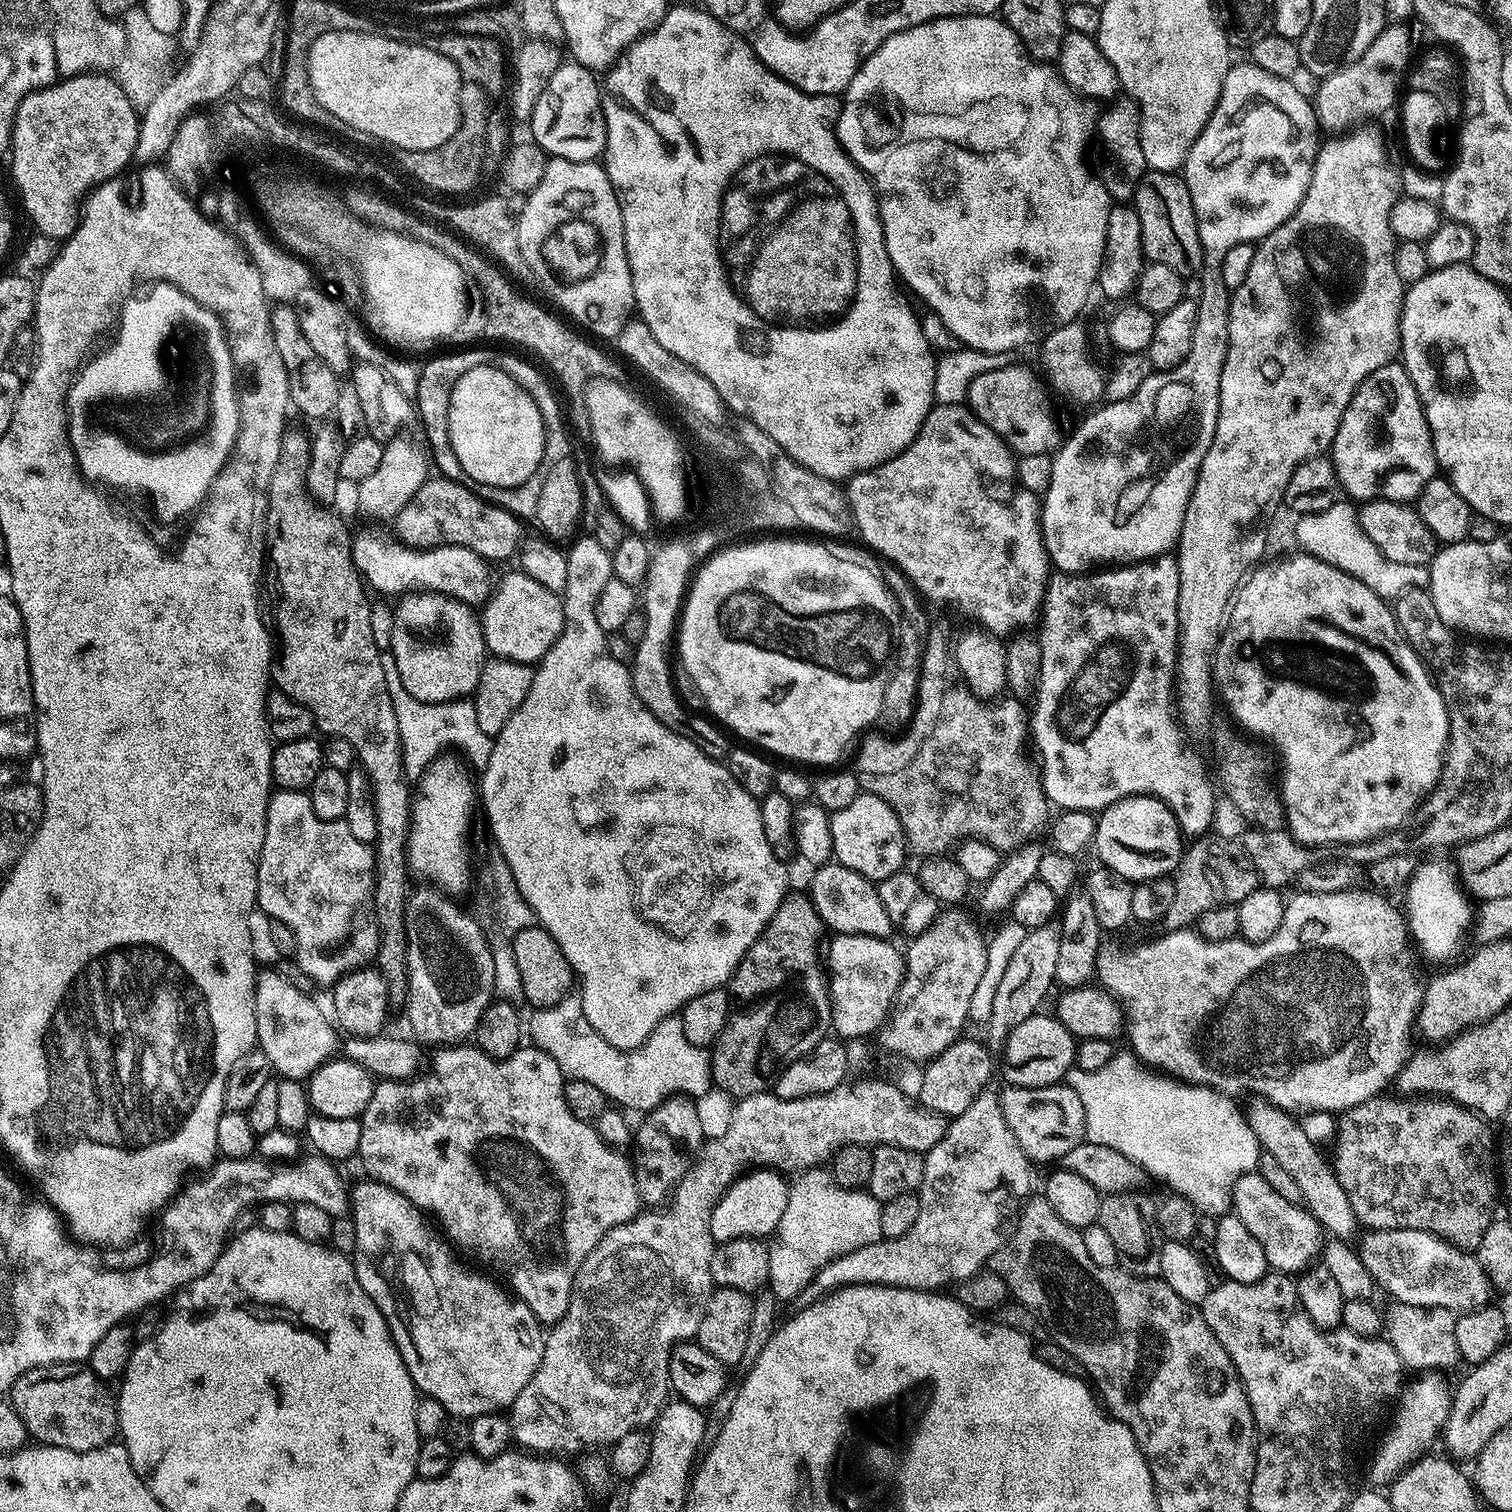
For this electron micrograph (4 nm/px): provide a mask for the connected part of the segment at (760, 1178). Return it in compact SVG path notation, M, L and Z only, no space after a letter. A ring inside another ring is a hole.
M764 1166L759 1170L761 1172L749 1171L741 1175L714 1206L714 1214L710 1218L710 1234L716 1244L724 1244L727 1240L743 1236L768 1238L775 1233L778 1222L782 1222L782 1214L788 1205L789 1181L784 1181L787 1179L771 1167Z

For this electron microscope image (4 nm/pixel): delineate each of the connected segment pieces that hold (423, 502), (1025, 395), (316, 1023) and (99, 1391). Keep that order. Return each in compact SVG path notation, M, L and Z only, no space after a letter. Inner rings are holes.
M427 479L413 500L395 516L394 525L401 531L399 537L403 543L416 548L453 544L474 550L474 554L489 562L508 560L511 556L513 559L525 539L524 528L516 521L517 513L487 504L476 497L467 483L464 484L456 480Z
M1013 362L998 370L990 370L990 374L978 374L978 378L970 382L966 404L973 415L994 434L998 434L1013 453L1020 456L1043 452L1052 454L1061 446L1062 435L1060 436L1055 422L1044 410L1031 372L1019 362Z
M257 971L256 989L254 990L254 1014L256 1015L256 1042L260 1049L266 1054L266 1058L270 1058L272 1063L272 1071L277 1077L286 1080L307 1081L313 1072L317 1072L327 1060L333 1059L335 1050L338 1048L338 1040L336 1044L337 1029L334 1027L333 1021L324 1017L324 1012L315 1004L312 996L302 994L302 990L298 990L298 986L294 986L288 981L283 971L264 972Z
M83 1363L47 1364L18 1378L10 1390L10 1403L33 1441L75 1452L98 1450L118 1436L118 1404L104 1388L105 1381Z

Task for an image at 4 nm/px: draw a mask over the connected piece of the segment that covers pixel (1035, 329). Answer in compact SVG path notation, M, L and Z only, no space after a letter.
M995 15L943 16L886 38L886 42L860 64L858 74L854 74L850 86L843 92L836 137L845 154L872 181L880 205L886 254L897 277L928 303L927 311L936 314L963 347L983 352L1012 352L1023 344L1035 345L1056 328L1073 323L1087 306L1088 295L1094 292L1100 279L1106 222L1114 203L1103 180L1095 171L1091 172L1084 161L1084 151L1088 148L1088 139L1093 139L1098 119L1091 107L1085 97L1072 91L1051 63L1032 59L1024 51L1018 34Z

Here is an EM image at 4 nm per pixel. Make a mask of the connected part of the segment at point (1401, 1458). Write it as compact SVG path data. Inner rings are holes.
M1424 1374L1421 1380L1416 1380L1403 1389L1402 1397L1398 1402L1400 1409L1396 1412L1396 1417L1392 1420L1392 1429L1388 1432L1388 1437L1380 1444L1380 1449L1376 1452L1376 1457L1372 1460L1372 1480L1373 1485L1388 1486L1392 1481L1404 1471L1405 1468L1419 1454L1429 1451L1432 1439L1441 1435L1444 1423L1448 1420L1448 1415L1452 1409L1453 1389L1448 1388L1448 1384L1440 1374Z

